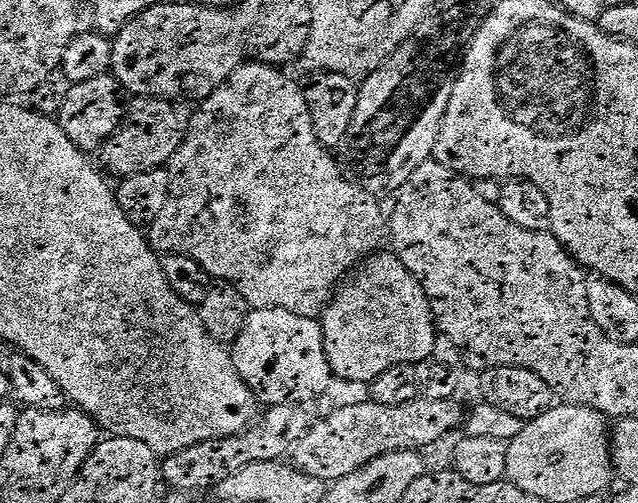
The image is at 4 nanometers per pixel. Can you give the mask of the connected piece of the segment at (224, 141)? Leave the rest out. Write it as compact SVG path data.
M247 60L236 72L229 77L229 81L224 82L219 88L215 88L215 92L211 92L211 96L200 99L198 110L192 111L189 120L189 133L185 135L183 144L175 152L175 156L169 161L167 167L169 172L169 199L167 204L163 204L163 212L159 212L159 216L153 221L153 225L148 227L147 237L149 245L157 251L158 255L163 254L182 254L183 256L191 256L191 260L199 260L199 264L203 264L203 268L209 274L210 279L220 280L222 283L230 286L237 286L239 292L243 292L243 296L248 300L250 307L260 308L263 306L278 306L287 312L295 312L295 316L307 316L308 318L320 319L325 313L325 308L329 304L329 299L333 297L339 283L362 261L363 256L368 256L378 249L377 246L381 242L382 235L387 230L387 218L383 213L381 215L381 206L378 195L367 192L363 188L354 186L348 178L345 177L345 171L341 169L336 157L330 151L326 150L323 144L319 144L319 140L315 136L315 128L311 124L311 112L307 108L307 100L305 99L305 91L300 85L296 86L291 79L285 75L284 69L270 66L267 62L259 62L256 60Z

